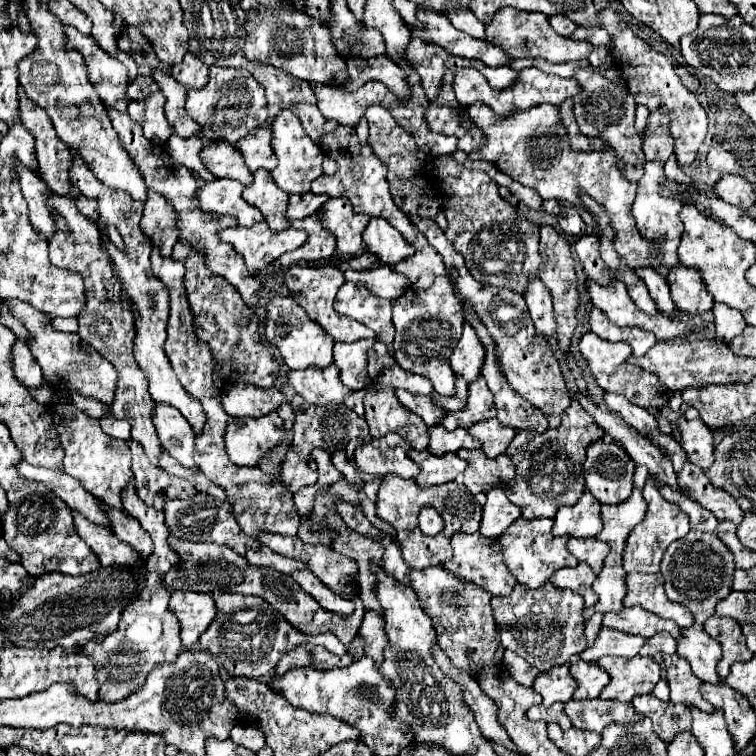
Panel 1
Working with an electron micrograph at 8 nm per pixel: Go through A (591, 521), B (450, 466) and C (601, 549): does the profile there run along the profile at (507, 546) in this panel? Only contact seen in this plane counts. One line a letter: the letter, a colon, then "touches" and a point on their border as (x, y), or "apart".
A: touches (556, 534)
B: apart
C: touches (570, 551)

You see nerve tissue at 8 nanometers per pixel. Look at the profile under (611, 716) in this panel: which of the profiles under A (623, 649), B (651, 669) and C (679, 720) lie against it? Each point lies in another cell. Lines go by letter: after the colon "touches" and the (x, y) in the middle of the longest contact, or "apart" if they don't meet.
A: apart
B: touches (615, 699)
C: touches (635, 710)

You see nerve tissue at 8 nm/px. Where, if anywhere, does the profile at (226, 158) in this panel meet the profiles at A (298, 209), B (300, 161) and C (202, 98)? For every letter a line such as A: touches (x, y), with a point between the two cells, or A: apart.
A: apart
B: apart
C: touches (221, 141)

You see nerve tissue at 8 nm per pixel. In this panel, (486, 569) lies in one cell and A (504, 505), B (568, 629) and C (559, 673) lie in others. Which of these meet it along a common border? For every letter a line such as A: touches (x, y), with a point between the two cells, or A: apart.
A: touches (487, 537)
B: touches (505, 595)
C: apart

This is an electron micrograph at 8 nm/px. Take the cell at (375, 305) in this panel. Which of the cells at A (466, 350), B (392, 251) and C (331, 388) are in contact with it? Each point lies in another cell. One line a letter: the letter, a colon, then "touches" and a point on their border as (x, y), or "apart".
A: apart
B: apart
C: apart

